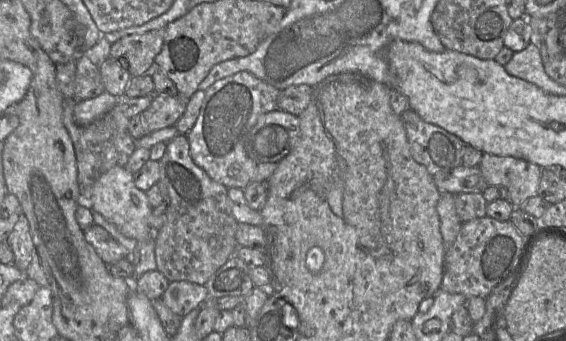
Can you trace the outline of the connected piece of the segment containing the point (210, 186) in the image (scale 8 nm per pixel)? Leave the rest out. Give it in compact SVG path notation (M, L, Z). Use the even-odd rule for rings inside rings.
M178 134L166 144L165 153L159 161L159 169L159 182L167 190L169 206L166 223L154 231L157 271L161 272L170 283L185 281L204 285L231 256L236 254L239 247L236 241L238 223L231 212L227 188L211 179L202 168L194 163L185 135Z

